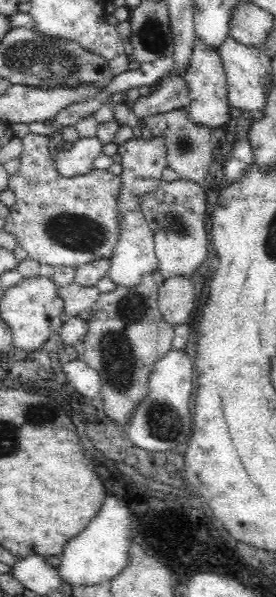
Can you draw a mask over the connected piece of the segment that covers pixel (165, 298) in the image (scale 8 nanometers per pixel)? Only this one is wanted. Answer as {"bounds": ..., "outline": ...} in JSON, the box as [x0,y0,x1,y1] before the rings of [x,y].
{"bounds":[158,276,194,326],"outline":[[[173,276],[158,287],[158,309],[172,326],[187,321],[194,309],[194,285],[186,276]]]}

